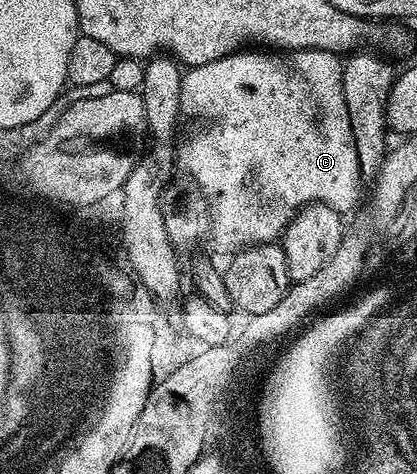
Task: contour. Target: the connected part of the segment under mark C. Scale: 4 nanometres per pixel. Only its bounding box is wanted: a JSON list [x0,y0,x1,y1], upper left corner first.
[177,49,361,251]

